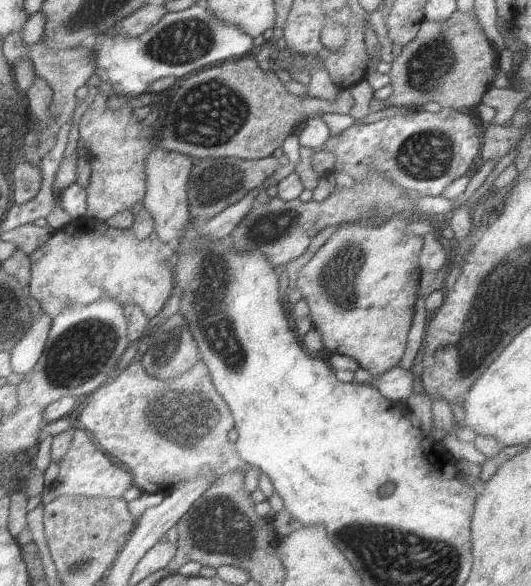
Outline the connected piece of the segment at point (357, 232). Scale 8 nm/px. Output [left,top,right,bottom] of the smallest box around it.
[297,216,423,382]

